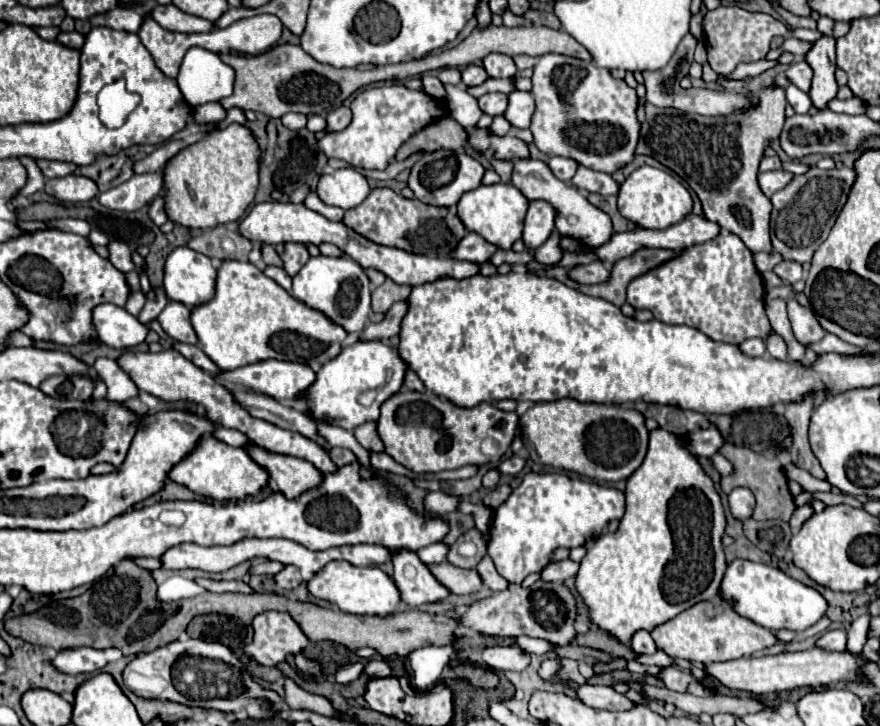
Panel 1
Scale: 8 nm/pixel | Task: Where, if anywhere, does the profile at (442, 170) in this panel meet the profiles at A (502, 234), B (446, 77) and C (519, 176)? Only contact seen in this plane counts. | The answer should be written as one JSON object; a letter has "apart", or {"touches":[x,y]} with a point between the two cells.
{"A":{"touches":[467,191]},"B":"apart","C":"apart"}

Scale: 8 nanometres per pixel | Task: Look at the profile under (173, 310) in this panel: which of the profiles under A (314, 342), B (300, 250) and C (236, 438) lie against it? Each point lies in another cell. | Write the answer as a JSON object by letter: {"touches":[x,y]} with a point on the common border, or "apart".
{"A":{"touches":[193,327]},"B":"apart","C":"apart"}

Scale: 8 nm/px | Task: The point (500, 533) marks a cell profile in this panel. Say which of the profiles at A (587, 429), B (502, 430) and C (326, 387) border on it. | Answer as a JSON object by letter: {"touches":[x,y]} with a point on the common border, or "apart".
{"A":{"touches":[592,480]},"B":"apart","C":"apart"}

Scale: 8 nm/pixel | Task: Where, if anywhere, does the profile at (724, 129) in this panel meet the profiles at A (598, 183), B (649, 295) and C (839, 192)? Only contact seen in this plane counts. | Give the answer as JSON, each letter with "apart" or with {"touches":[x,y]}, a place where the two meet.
{"A":"apart","B":{"touches":[739,238]},"C":{"touches":[769,224]}}

